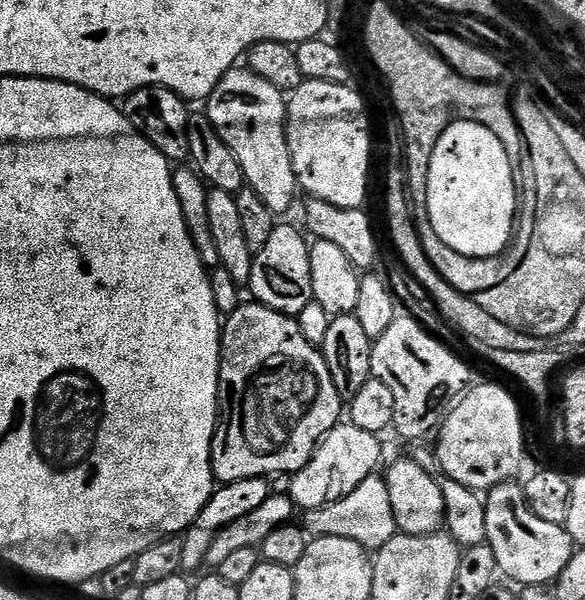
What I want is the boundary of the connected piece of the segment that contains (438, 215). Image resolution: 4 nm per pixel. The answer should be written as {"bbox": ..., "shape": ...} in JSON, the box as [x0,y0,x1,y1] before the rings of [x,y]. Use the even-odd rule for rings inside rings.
{"bbox":[427,123,517,259],"shape":[[[451,123],[433,149],[427,194],[429,221],[457,253],[470,259],[492,259],[508,250],[517,222],[517,181],[504,145],[485,125]]]}

